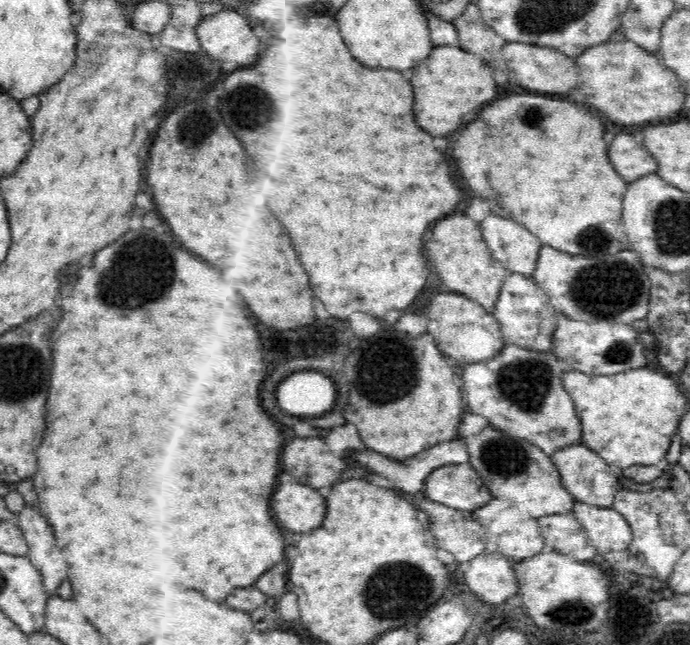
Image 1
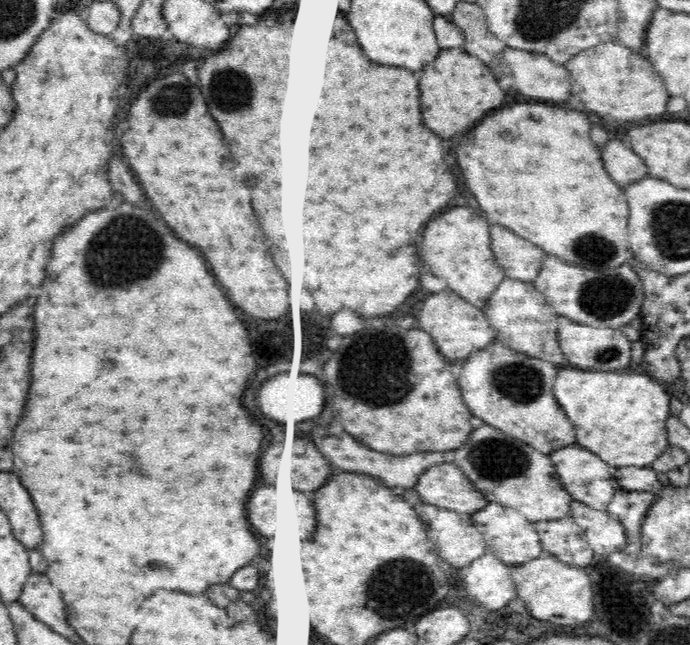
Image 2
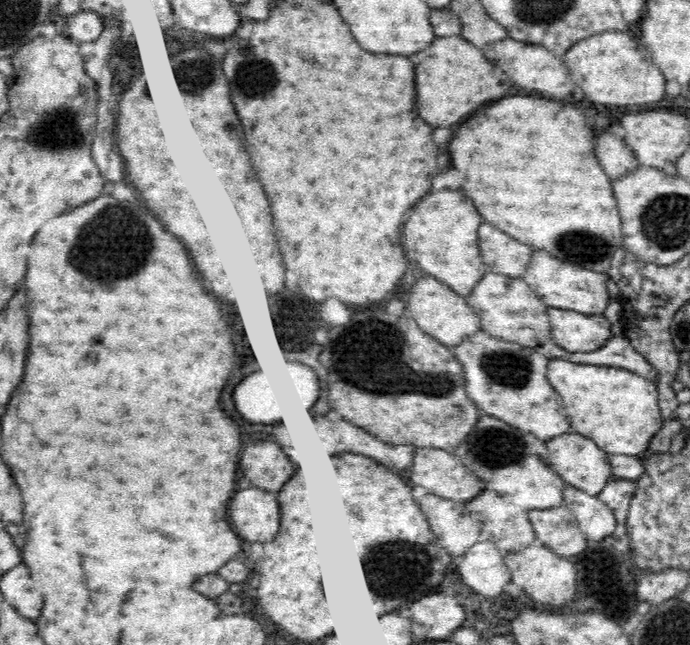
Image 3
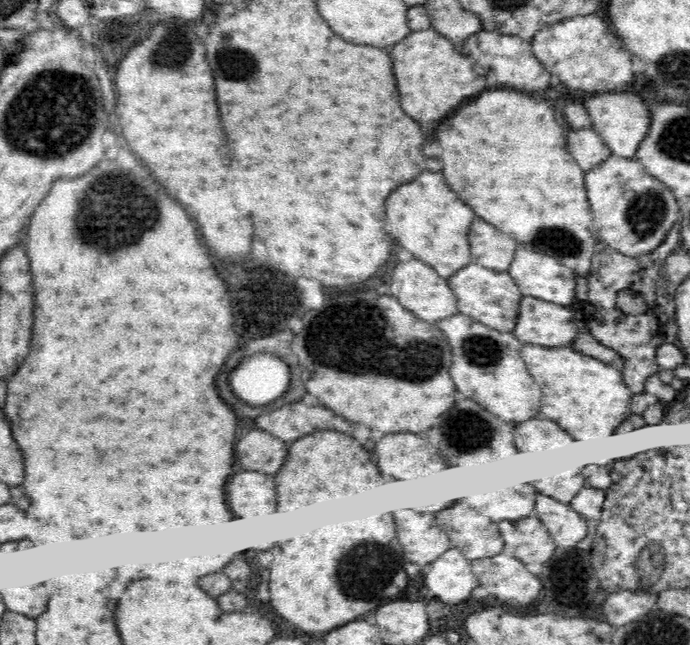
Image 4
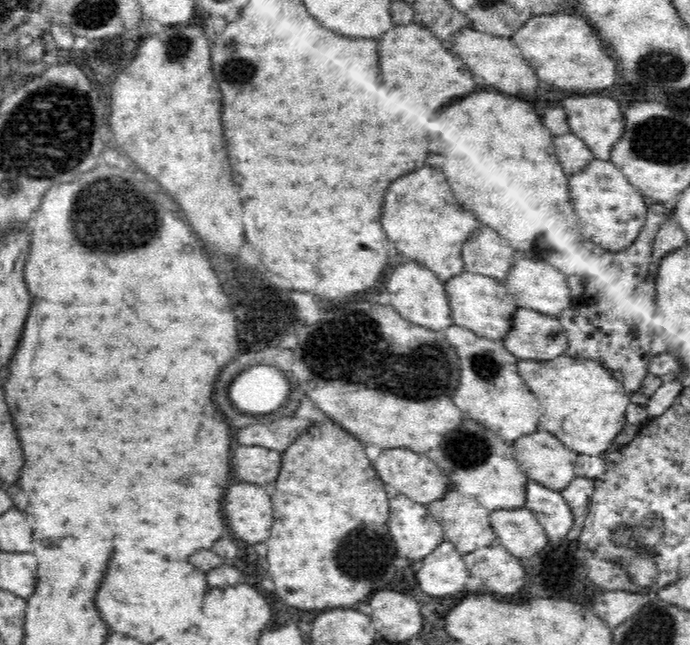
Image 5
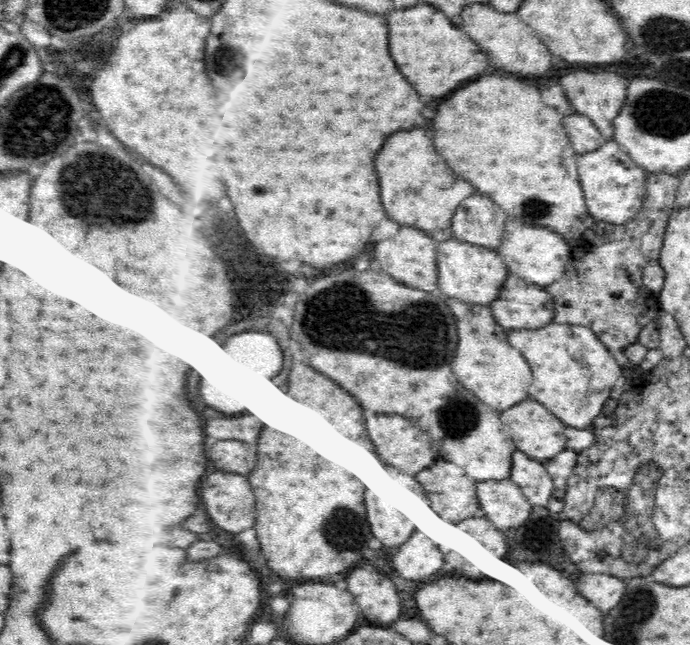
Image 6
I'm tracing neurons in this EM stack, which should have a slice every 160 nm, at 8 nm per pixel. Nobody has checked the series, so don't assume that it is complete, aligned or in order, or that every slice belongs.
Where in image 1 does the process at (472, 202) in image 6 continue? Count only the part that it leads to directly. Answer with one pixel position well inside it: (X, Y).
(514, 246)

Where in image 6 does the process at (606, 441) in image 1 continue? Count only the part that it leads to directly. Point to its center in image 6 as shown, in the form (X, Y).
(573, 372)

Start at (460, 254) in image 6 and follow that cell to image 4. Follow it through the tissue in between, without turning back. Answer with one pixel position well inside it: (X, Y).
(489, 297)

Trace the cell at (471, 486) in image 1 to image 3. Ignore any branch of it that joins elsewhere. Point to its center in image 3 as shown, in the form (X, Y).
(445, 476)

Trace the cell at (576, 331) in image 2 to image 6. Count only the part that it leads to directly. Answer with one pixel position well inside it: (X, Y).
(519, 305)

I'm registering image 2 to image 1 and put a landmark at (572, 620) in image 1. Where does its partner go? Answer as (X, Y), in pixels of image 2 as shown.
(582, 629)

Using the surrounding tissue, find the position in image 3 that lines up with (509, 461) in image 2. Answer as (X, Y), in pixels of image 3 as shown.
(517, 454)

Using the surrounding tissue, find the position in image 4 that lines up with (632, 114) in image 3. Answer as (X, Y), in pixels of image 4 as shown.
(615, 105)

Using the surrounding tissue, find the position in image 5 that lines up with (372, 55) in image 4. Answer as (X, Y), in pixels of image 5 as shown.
(365, 55)

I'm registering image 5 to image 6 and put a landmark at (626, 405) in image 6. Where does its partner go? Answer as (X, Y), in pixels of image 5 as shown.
(627, 426)

